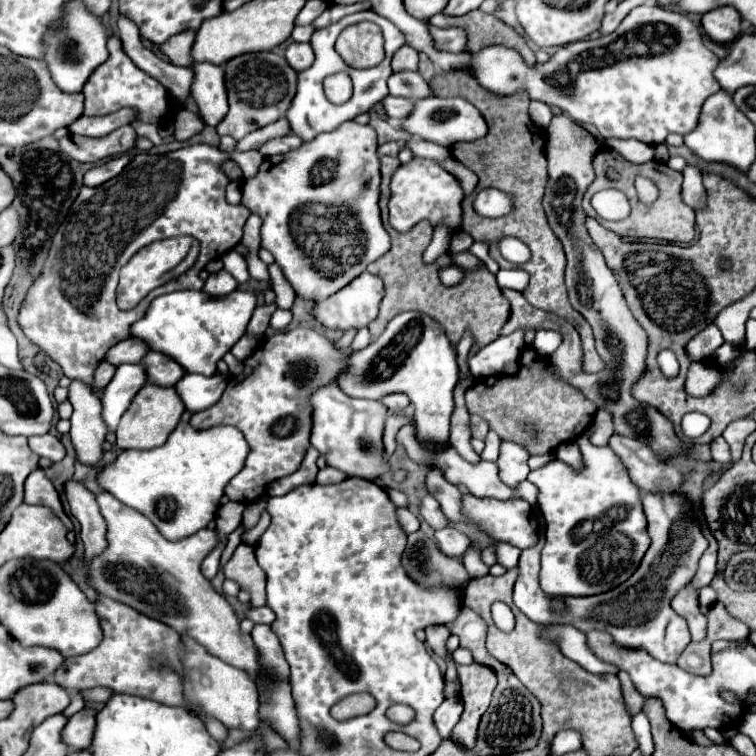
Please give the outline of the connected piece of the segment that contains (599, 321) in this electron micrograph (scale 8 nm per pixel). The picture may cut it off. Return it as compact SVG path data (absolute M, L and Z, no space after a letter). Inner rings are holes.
M554 115L550 125L548 125L548 137L546 137L546 157L548 157L548 173L550 173L550 179L548 179L548 185L546 185L546 195L544 195L544 211L546 211L546 217L548 217L548 223L554 231L554 235L562 241L564 245L564 251L566 251L566 259L568 259L568 265L566 265L566 287L568 287L568 293L570 293L570 303L572 307L584 315L584 319L590 323L592 331L594 331L594 337L596 337L596 349L598 353L602 355L602 359L606 361L606 369L600 371L600 373L586 373L582 371L582 361L580 361L580 355L578 355L578 349L580 349L580 339L578 339L578 331L562 317L554 315L554 313L546 313L542 309L534 309L526 297L521 292L502 289L502 295L504 295L510 302L510 317L505 325L500 330L500 336L506 336L522 329L528 330L528 327L534 327L535 331L538 329L554 329L562 335L562 345L556 349L554 355L550 355L550 363L556 367L558 375L570 383L572 387L580 389L590 401L596 401L598 407L604 407L612 413L614 417L614 427L616 427L616 433L618 435L630 435L630 437L636 437L638 441L644 441L648 443L654 451L658 451L658 455L662 457L662 461L666 461L672 453L678 453L678 451L686 451L680 443L684 441L676 441L676 433L674 433L674 425L668 417L664 417L662 413L658 413L658 409L652 409L650 405L646 403L640 403L636 401L632 395L630 395L630 389L632 385L636 383L636 377L644 371L644 361L646 361L646 345L648 345L648 339L646 339L646 333L644 329L638 325L638 321L632 317L628 305L626 305L626 299L612 275L612 271L608 269L600 249L592 243L586 227L584 227L584 219L586 219L586 213L582 209L582 197L588 189L588 185L594 181L594 169L592 169L592 159L598 151L598 143L596 139L592 137L590 131L586 131L582 125L578 125L576 121L572 121L570 117L566 115Z

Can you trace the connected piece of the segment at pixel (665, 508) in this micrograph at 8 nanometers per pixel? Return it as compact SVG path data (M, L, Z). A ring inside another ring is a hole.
M642 493L644 513L648 517L648 531L652 545L646 551L642 565L636 573L612 591L590 595L590 597L562 597L562 611L552 611L552 599L540 589L540 551L544 547L544 533L540 531L540 541L536 547L528 547L520 555L516 597L514 605L534 623L568 623L576 625L580 631L606 631L612 635L616 645L628 649L644 649L654 659L664 663L676 663L680 653L690 643L690 631L684 617L680 617L672 607L672 597L684 589L698 571L698 561L708 549L708 539L702 535L700 517L694 505L680 493Z

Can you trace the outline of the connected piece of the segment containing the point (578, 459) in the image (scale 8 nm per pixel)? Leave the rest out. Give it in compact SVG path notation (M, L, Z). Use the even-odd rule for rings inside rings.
M566 442L561 444L556 451L558 459L574 467L577 471L582 469L582 455L576 442Z

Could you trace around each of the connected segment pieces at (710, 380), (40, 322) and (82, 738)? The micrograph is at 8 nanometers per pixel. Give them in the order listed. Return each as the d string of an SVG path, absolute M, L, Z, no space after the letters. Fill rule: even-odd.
M692 363L686 377L686 391L694 397L708 395L720 383L720 371L706 363Z
M204 143L188 145L166 155L142 151L112 181L100 187L82 187L70 213L56 231L56 239L52 237L44 271L40 271L40 277L28 289L28 297L22 301L18 313L24 335L56 361L66 377L84 381L100 395L102 389L92 385L96 365L100 365L112 345L130 337L132 323L144 317L154 297L182 289L200 289L204 285L200 271L206 263L240 243L250 209L226 201L230 179L222 171L222 165L228 159L230 155L226 151ZM174 235L192 235L204 243L200 245L194 267L154 289L138 307L130 311L118 309L118 271L126 259L132 259L142 247Z
M82 709L70 717L68 725L62 731L62 739L70 745L70 749L88 749L92 745L96 725L96 709Z

